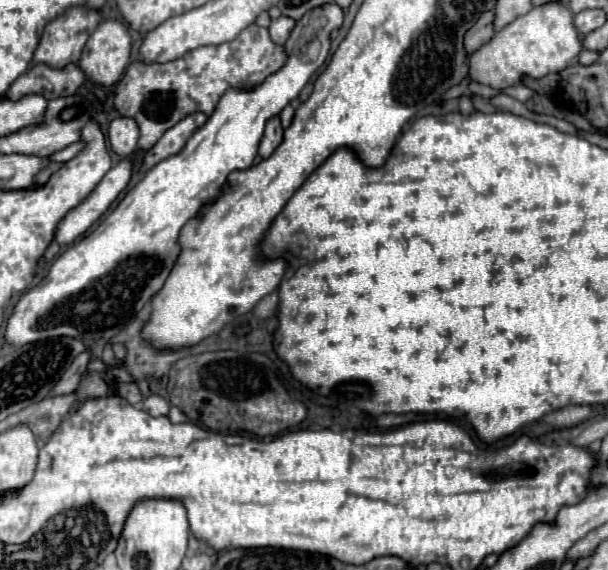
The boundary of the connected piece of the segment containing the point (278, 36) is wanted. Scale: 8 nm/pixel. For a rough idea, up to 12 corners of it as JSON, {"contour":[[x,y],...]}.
{"contour":[[280,16],[270,24],[270,38],[276,44],[286,44],[294,20]]}

